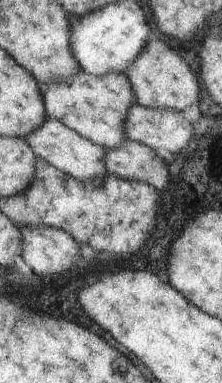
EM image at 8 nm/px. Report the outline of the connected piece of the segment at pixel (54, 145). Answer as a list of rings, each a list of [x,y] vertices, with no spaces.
[[[48,117],[40,129],[30,132],[25,139],[38,157],[46,159],[52,166],[58,167],[58,170],[64,171],[74,178],[94,180],[94,178],[111,175],[106,167],[106,148],[84,138],[78,134],[78,131],[64,126],[58,119]]]

